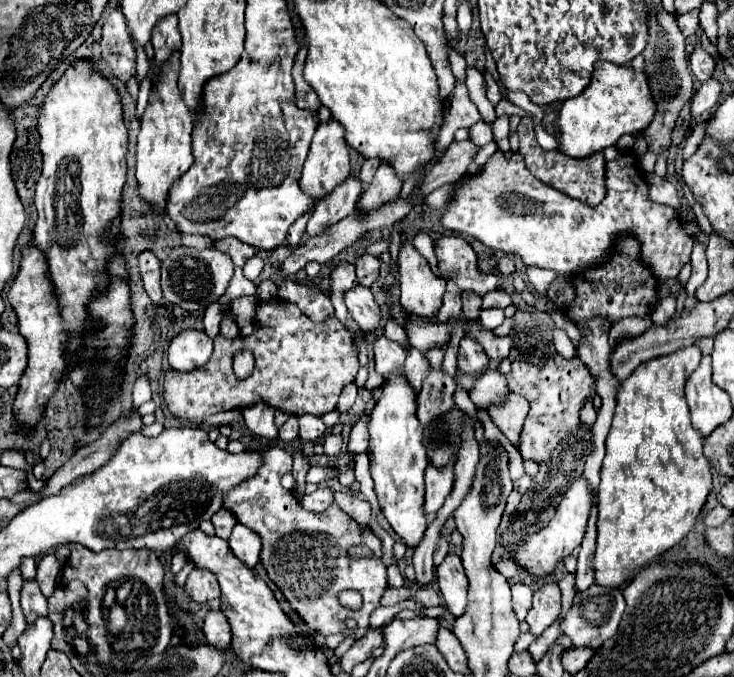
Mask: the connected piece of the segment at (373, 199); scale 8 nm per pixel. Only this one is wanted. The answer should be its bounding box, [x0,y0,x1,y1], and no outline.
[356,165,402,211]

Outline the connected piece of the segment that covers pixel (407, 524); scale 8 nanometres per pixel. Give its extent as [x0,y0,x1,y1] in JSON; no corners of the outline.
[368,371,428,547]

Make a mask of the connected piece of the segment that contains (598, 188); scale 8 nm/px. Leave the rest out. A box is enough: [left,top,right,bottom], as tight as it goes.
[518,119,606,205]

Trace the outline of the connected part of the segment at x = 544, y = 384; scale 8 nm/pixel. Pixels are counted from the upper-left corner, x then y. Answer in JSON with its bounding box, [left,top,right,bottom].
[506,355,596,465]

